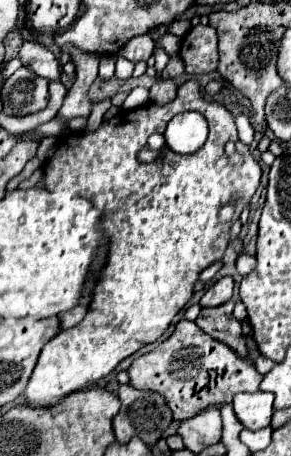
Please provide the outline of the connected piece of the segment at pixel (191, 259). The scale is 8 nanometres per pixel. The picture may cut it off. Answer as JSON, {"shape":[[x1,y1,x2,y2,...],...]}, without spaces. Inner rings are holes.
{"shape":[[184,83,182,87,178,87,176,99,166,105,148,103,134,111,122,109,114,119,102,123,100,129,90,135,78,131,66,137,58,137,56,155,44,163,44,187,48,191,70,189,72,193,90,199,94,207,102,209,106,233,110,239,110,253,108,253,108,263,100,273,100,281,94,289,90,311,86,313,86,317,76,327,58,333,54,339,50,339,44,345,38,363,30,375,30,381,22,393,24,405,52,407,70,393,100,381,122,359,130,357,144,345,160,339,162,333,172,323,174,315,190,301,194,283,198,281,198,273,208,265,212,265,214,261,220,261,228,247,230,223,220,223,218,209,224,203,228,203,232,197,236,197,236,209,238,213,242,213,242,209,250,205,250,199,258,189,260,173,262,169,258,161,252,157,250,149,238,141,234,117,228,113,224,105,204,101,196,83],[182,111,204,113,210,127,210,135,204,147,198,149,194,155,180,155,164,147,162,149,164,157,160,161,140,163,138,153,146,145,146,139,152,133,164,133,168,121],[228,141,234,141,236,151,244,155,244,165,238,169,232,169,228,165,224,151,224,145]]}

